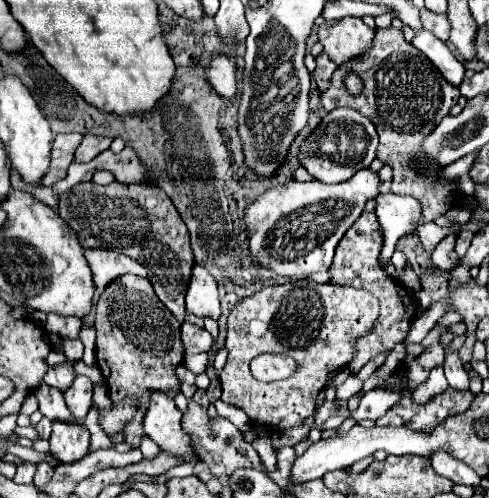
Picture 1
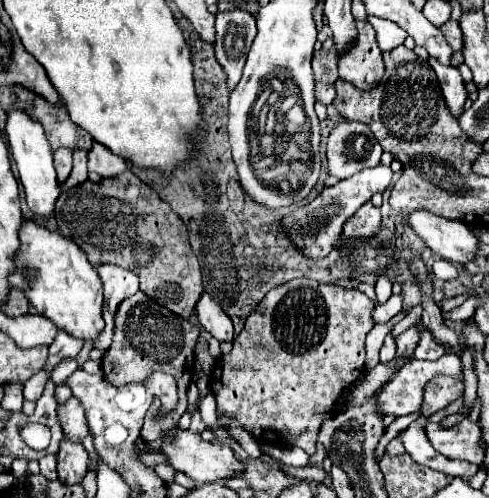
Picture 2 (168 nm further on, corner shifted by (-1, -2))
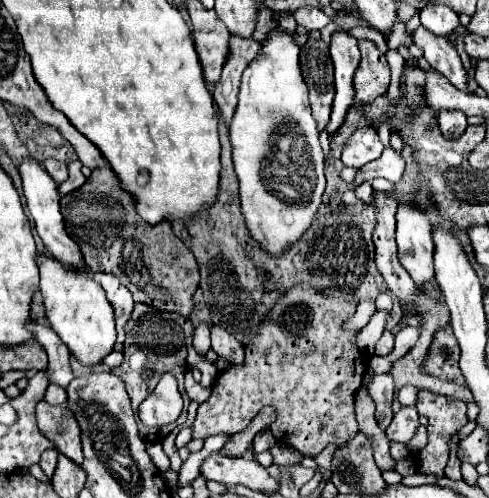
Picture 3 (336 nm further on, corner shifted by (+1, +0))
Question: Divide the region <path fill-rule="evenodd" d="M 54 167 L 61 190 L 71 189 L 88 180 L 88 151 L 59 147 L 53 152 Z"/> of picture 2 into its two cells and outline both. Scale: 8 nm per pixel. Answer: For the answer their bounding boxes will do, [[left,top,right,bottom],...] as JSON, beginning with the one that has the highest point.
[[53,147,73,187],[60,149,88,190]]

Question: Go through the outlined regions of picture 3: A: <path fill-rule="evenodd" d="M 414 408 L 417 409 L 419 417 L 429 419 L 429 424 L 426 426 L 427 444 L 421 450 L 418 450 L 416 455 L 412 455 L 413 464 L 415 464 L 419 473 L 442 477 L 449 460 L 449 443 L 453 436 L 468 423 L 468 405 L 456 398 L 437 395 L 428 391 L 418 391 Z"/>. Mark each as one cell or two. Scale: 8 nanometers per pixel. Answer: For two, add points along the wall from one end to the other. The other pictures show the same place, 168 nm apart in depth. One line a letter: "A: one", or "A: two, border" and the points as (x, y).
A: one

